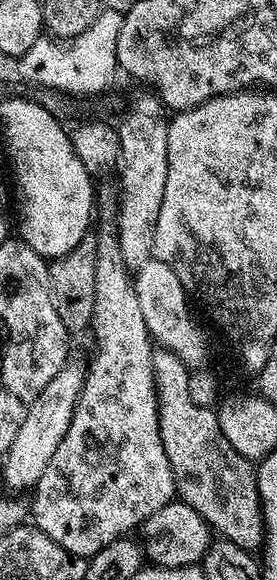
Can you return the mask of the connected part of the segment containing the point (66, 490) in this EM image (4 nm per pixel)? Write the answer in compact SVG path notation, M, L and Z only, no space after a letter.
M115 184L95 190L94 209L98 221L104 224L97 224L94 229L94 311L90 333L96 336L96 354L92 362L87 362L74 419L70 419L70 427L62 443L58 443L58 451L54 451L50 463L46 463L46 471L42 471L42 479L38 479L31 494L33 497L30 497L30 517L36 528L54 539L58 547L85 559L118 538L129 536L133 532L131 529L139 530L154 511L166 507L176 497L174 471L170 459L166 459L162 431L158 427L160 404L154 387L154 340L142 317L141 304L133 289L133 276L122 259L118 227L113 223L120 214L120 195Z

